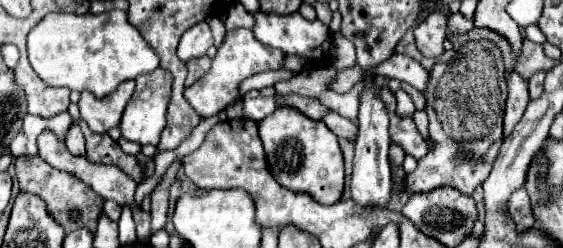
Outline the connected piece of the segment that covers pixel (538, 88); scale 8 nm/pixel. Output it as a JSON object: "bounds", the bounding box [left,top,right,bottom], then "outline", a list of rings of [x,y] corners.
{"bounds":[528,72,546,100],"outline":[[[536,72],[530,80],[528,80],[528,88],[530,88],[530,98],[536,100],[542,92],[544,92],[544,78],[546,78],[546,72]]]}

